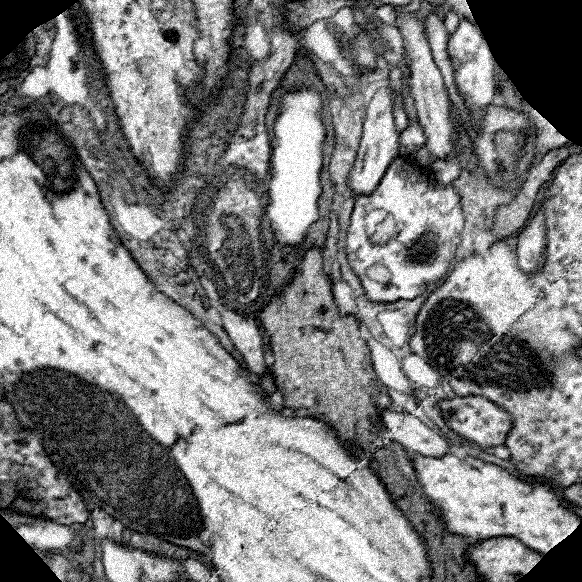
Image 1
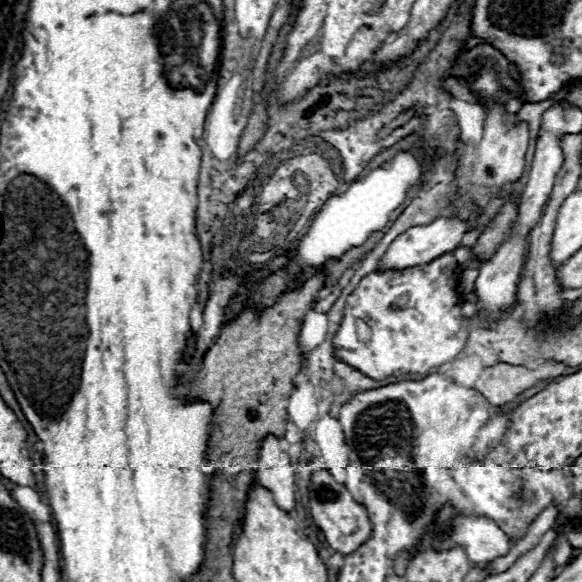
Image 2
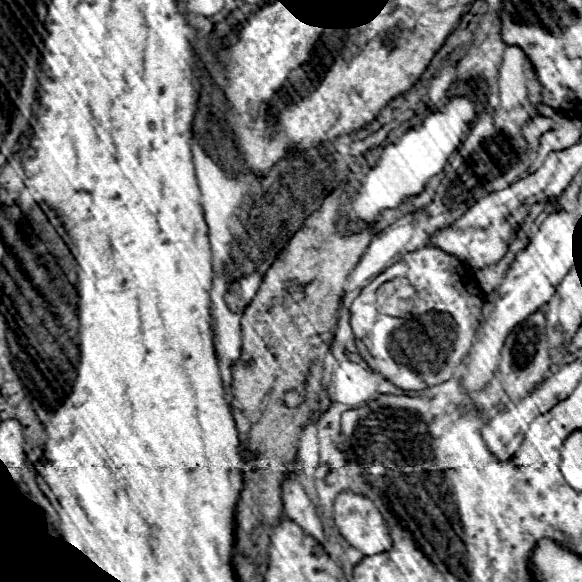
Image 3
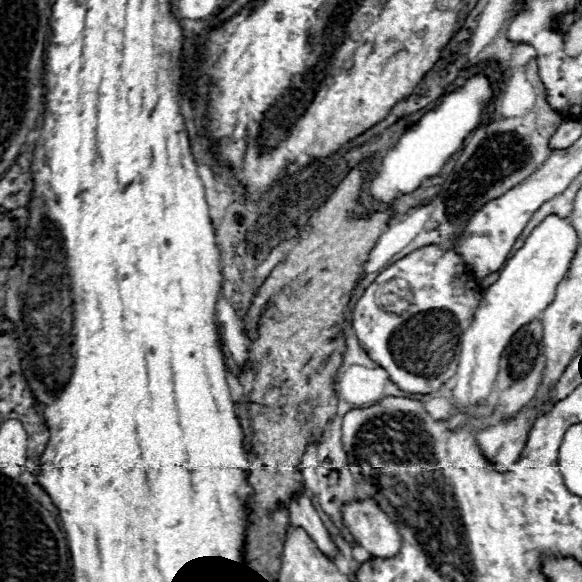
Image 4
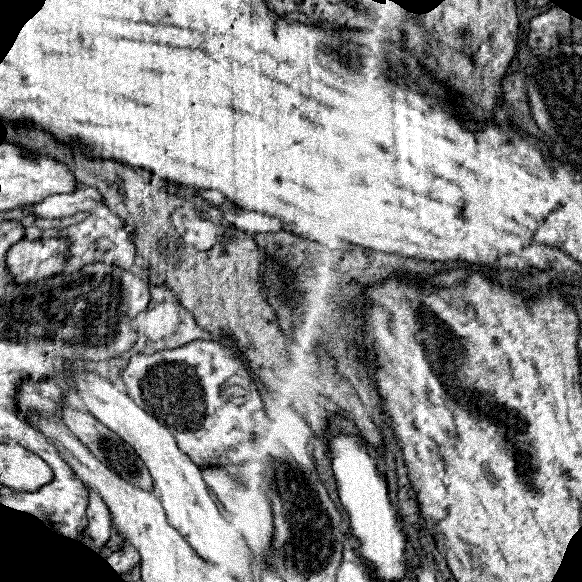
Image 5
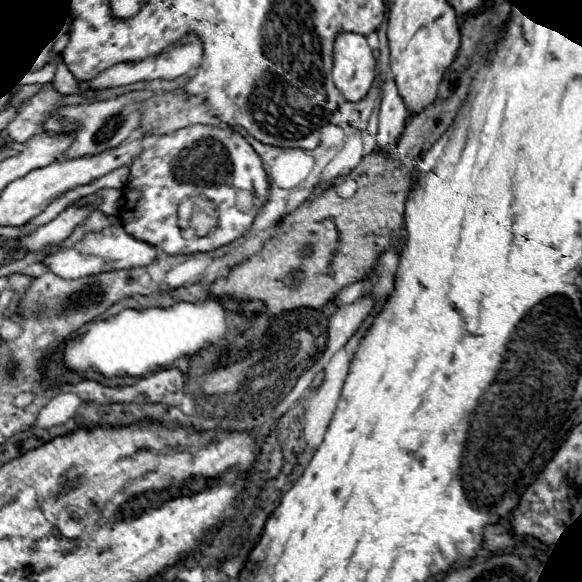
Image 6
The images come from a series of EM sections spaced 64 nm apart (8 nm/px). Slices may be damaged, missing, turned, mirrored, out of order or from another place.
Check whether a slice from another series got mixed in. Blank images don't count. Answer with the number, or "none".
none

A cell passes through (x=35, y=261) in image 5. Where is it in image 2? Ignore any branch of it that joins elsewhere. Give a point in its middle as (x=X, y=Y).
(x=346, y=525)

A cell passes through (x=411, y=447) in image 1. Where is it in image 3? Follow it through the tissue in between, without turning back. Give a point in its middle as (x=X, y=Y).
(x=298, y=508)

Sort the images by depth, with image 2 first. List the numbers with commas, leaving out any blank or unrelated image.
2, 1, 6, 3, 4, 5

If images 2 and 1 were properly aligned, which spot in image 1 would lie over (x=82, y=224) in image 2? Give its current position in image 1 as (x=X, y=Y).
(x=89, y=374)

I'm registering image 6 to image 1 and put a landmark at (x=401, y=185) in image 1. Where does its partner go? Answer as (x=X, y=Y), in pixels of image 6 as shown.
(x=150, y=214)

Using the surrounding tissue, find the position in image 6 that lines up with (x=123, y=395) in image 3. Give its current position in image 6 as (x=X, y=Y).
(x=487, y=282)

